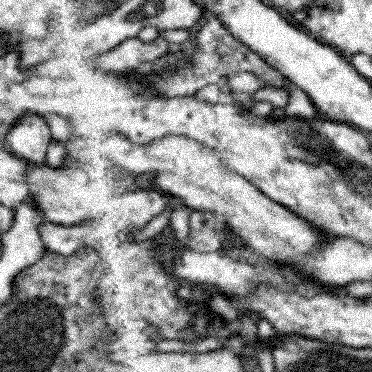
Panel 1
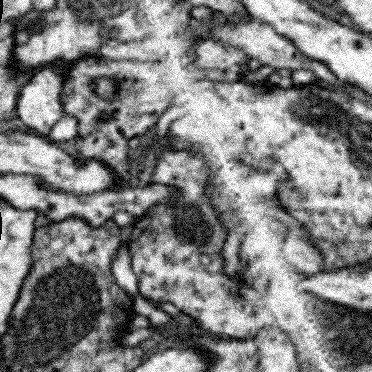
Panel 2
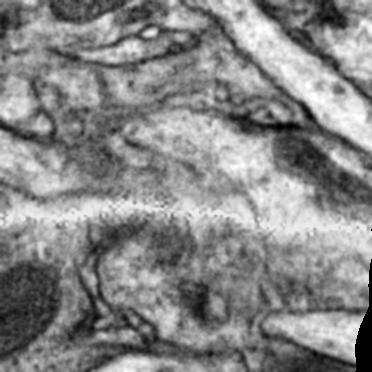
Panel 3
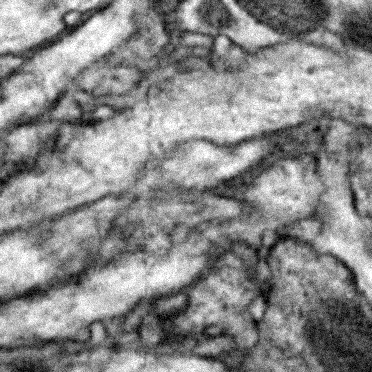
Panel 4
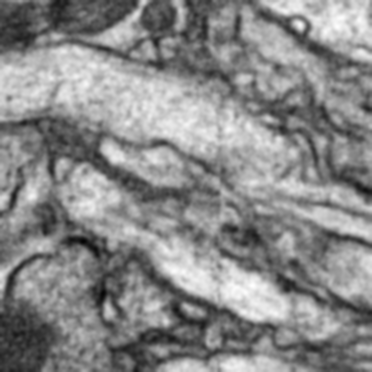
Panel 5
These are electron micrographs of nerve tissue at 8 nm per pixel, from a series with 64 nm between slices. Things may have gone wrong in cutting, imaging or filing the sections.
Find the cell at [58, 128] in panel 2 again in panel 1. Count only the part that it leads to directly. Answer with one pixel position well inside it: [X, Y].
[56, 153]

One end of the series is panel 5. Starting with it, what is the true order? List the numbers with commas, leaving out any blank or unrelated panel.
5, 4, 1, 3, 2

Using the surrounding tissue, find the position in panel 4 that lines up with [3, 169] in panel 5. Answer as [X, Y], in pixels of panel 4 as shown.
[364, 169]

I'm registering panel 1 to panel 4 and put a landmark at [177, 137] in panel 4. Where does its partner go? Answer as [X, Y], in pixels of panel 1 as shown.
[189, 132]

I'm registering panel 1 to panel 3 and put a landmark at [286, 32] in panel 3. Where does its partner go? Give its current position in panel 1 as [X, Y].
[284, 22]

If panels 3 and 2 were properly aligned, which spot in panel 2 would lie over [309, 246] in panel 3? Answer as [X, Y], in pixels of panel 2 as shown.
[331, 207]

